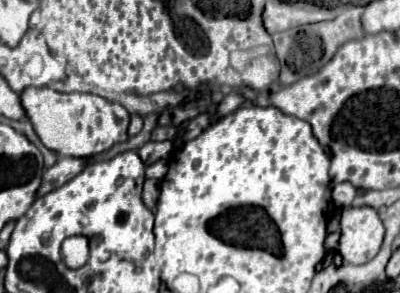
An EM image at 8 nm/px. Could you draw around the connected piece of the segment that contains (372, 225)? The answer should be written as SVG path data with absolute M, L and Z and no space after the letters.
M344 207L340 215L338 253L344 261L360 265L370 261L382 245L384 225L372 207Z

